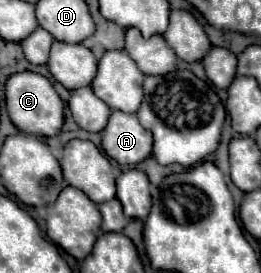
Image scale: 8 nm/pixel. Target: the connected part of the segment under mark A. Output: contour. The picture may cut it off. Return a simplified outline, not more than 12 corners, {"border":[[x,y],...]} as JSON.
{"border":[[115,110],[101,146],[121,166],[151,156],[153,136]]}

